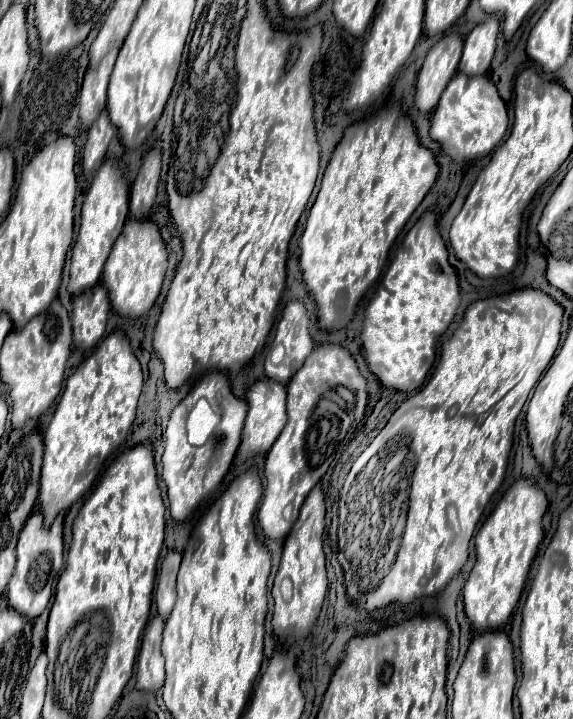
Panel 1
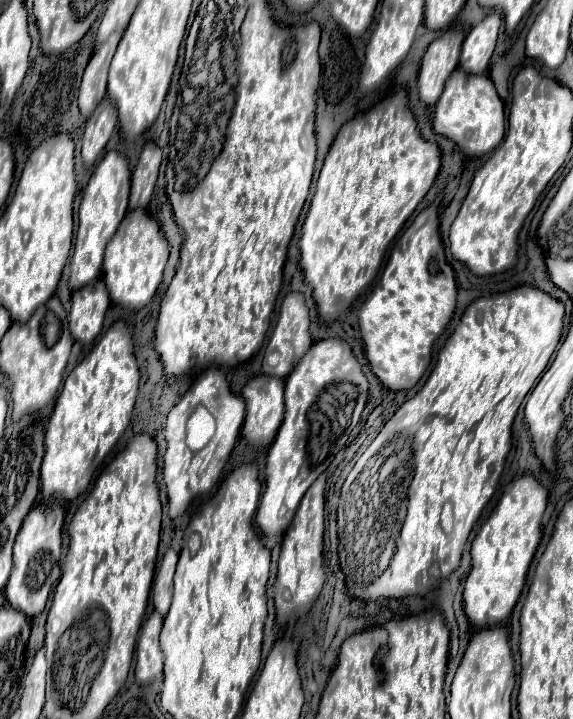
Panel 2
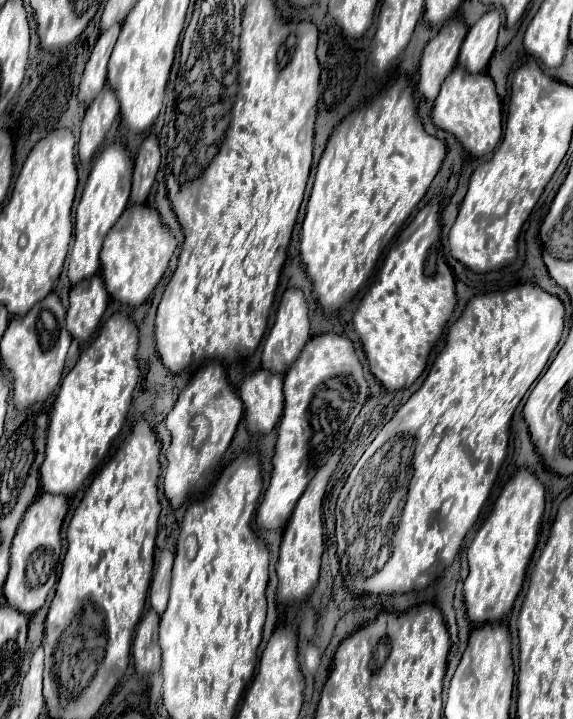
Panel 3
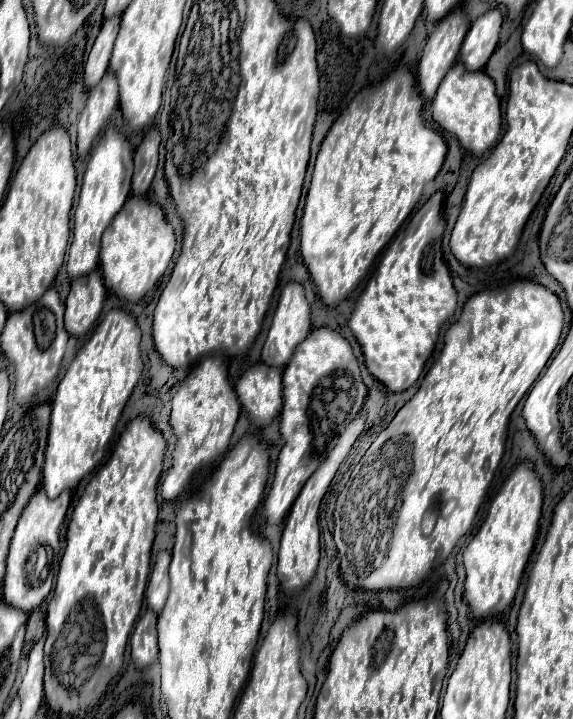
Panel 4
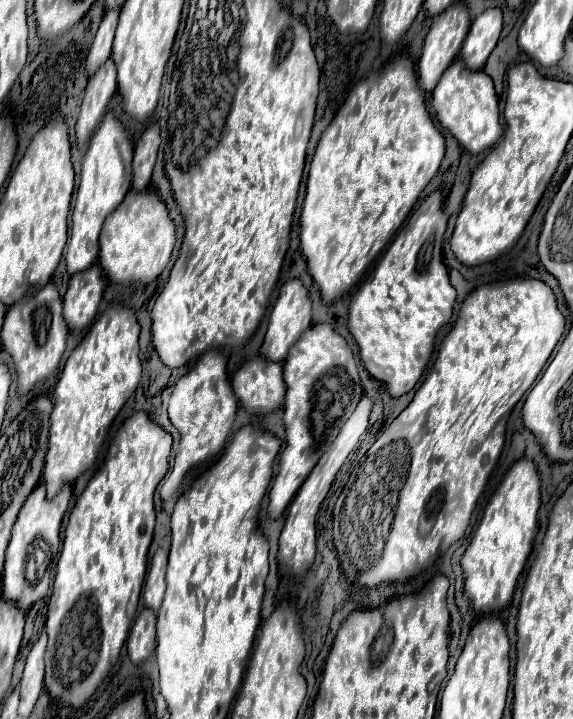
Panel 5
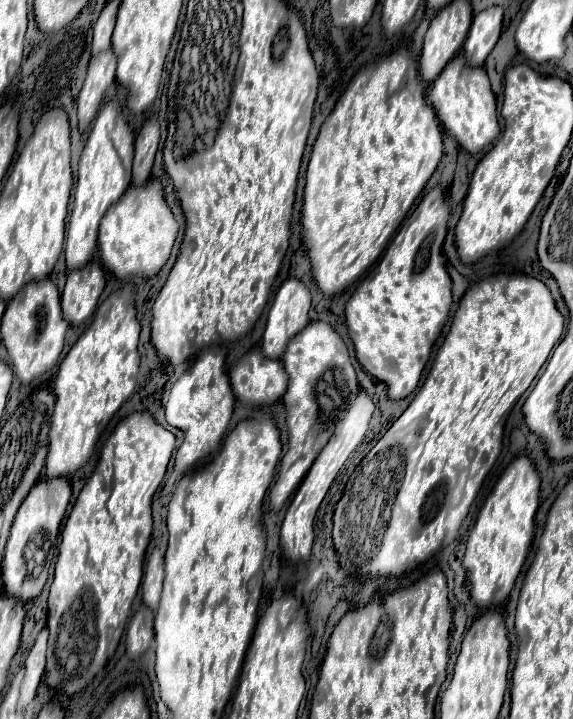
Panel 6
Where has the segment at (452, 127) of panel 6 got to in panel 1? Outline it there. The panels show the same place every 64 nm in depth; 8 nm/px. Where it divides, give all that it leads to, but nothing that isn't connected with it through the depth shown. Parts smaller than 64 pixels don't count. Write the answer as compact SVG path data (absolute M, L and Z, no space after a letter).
M458 72L434 110L430 136L440 142L452 160L476 160L492 154L492 150L502 142L508 128L506 104L498 96L494 82L488 76L464 76Z

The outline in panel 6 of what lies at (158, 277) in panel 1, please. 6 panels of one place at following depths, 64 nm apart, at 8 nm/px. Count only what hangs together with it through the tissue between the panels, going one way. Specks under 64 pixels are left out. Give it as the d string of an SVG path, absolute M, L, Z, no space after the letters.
M150 178L148 184L142 184L140 188L132 184L120 198L120 204L112 204L108 216L100 220L100 260L116 278L126 278L132 274L146 278L156 276L170 256L176 232L178 224L164 200L160 180Z

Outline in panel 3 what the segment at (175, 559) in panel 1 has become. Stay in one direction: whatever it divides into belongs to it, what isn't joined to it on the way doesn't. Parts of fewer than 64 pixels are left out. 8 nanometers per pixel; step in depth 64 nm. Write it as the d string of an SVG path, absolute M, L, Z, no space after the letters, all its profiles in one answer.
M162 550L158 566L156 566L152 582L150 582L150 606L158 614L162 614L166 610L166 604L168 604L172 562L174 562L174 554L170 550Z

